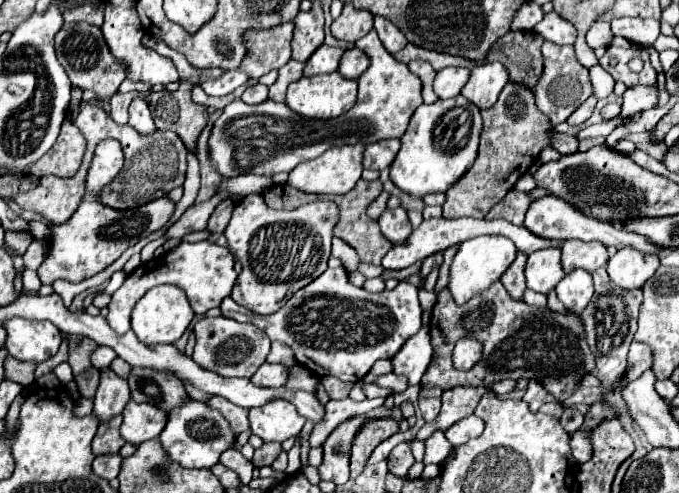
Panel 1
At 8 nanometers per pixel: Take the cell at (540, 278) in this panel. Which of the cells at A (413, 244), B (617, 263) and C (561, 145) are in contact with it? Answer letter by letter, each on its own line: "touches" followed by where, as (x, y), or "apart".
A: touches (544, 248)
B: apart
C: apart

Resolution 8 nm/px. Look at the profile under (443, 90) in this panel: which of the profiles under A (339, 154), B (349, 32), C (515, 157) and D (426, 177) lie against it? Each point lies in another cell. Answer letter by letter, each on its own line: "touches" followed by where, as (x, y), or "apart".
A: apart
B: apart
C: apart
D: touches (449, 98)

